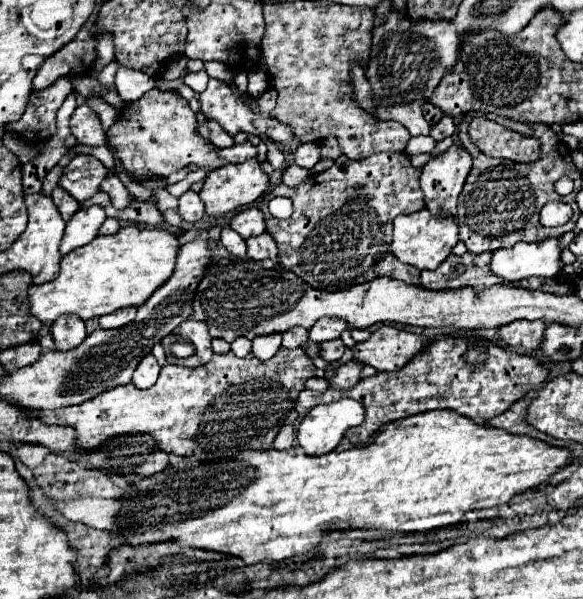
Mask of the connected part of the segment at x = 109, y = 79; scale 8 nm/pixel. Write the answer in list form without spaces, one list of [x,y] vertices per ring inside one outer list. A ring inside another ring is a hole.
[[[116,61],[111,62],[98,74],[98,82],[108,86],[108,88],[114,88],[114,74],[116,74],[118,69],[118,63]]]

